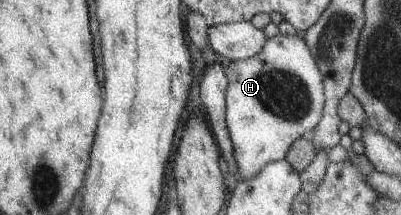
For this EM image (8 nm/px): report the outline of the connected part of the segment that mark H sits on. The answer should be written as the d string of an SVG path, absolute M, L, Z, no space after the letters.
M280 33L267 38L264 46L250 58L225 62L224 67L228 79L224 97L225 123L232 143L234 174L236 181L240 182L251 179L265 164L283 160L292 141L309 134L317 125L325 101L322 86L324 77L303 38Z

